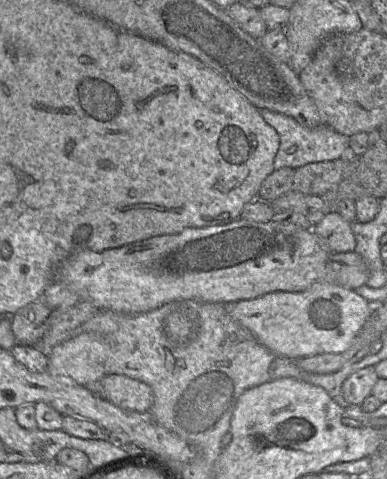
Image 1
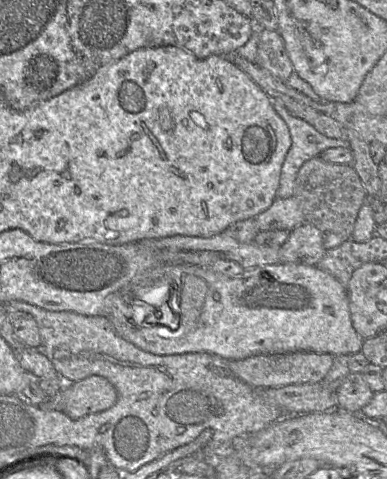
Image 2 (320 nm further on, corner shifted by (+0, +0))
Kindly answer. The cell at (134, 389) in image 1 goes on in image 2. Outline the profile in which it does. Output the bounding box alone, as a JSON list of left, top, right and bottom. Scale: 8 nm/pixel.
[62,375,118,419]

